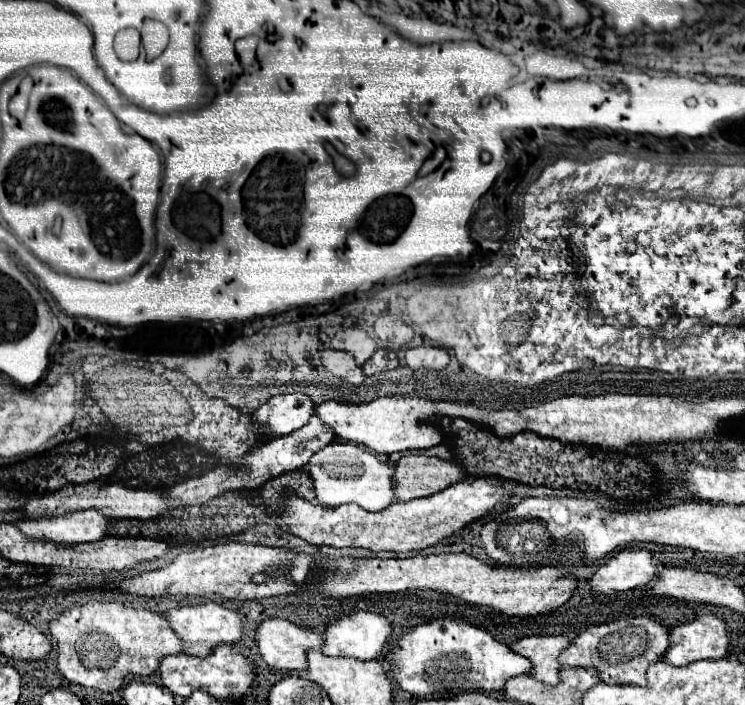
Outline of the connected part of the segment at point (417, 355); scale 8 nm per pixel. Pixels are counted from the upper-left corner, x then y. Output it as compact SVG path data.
M417 346L405 352L407 366L413 370L427 368L427 370L441 370L449 364L449 354L437 346Z

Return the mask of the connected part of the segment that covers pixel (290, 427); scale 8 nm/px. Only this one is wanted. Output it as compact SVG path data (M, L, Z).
M283 394L273 396L269 402L265 402L259 410L251 412L253 416L253 428L267 426L269 436L285 436L309 422L313 416L315 402L305 394Z

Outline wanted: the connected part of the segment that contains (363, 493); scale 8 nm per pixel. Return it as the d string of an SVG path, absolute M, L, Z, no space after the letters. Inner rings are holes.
M335 440L333 444L321 448L317 454L313 454L305 470L313 476L315 502L323 506L335 508L341 504L357 502L367 512L381 512L397 500L393 492L393 464L351 442Z

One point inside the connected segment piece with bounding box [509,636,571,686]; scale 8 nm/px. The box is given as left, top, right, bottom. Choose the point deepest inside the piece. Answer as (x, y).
(542, 650)

